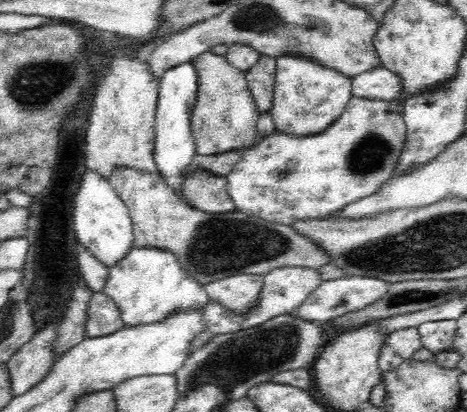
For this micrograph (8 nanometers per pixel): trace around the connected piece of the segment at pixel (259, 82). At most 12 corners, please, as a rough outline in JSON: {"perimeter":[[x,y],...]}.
{"perimeter":[[261,54],[244,72],[259,115],[274,100],[276,59]]}

